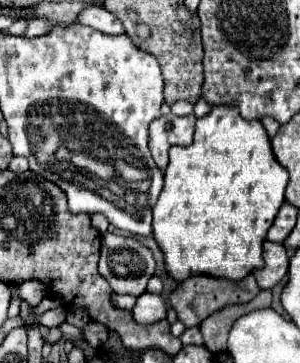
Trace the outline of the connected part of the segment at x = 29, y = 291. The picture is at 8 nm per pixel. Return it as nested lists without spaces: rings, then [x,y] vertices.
[[[36,279],[25,281],[19,286],[19,296],[32,307],[37,306],[45,297],[46,287]]]

